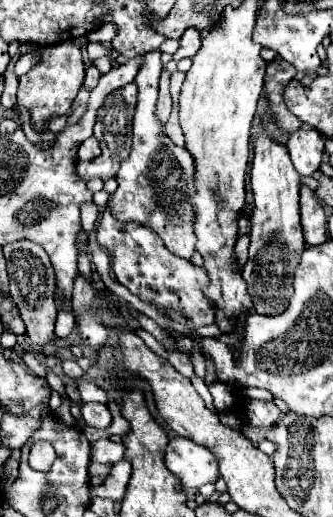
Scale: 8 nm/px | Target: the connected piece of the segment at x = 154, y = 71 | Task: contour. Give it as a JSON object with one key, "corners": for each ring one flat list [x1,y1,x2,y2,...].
{"corners":[[161,51,145,53,145,61,135,77,139,85,137,95,137,111,133,117,133,143,131,153,125,161,121,161,115,181,119,189,109,197,107,207,111,209,113,217,119,221,133,221,153,229,167,249,183,259,191,259,195,253,195,211,189,203,195,193,195,161,185,147,177,147,165,131,165,125,157,119,157,83,161,75]]}

